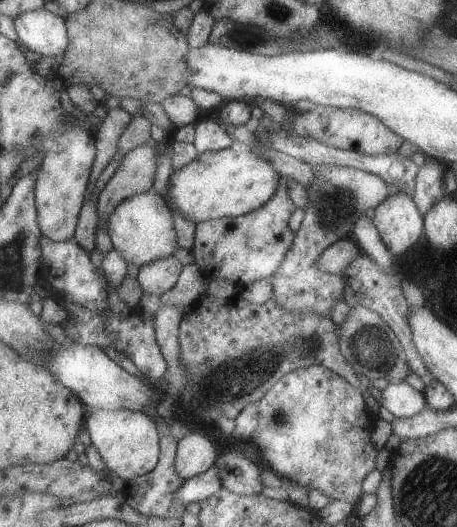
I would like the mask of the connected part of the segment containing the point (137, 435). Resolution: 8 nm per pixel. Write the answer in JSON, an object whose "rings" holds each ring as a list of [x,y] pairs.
{"rings":[[[94,409],[86,427],[108,467],[126,482],[157,470],[162,461],[162,432],[158,421],[144,412]]]}

